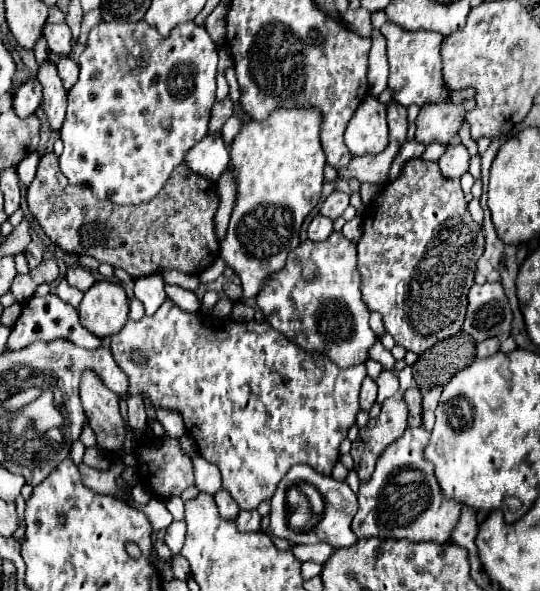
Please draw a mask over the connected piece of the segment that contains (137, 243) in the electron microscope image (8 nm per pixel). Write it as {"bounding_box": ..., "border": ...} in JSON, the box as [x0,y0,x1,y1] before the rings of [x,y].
{"bounding_box":[27,153,219,279],"border":[[[49,153],[39,159],[37,175],[33,183],[27,189],[27,205],[35,221],[41,225],[45,235],[59,245],[63,251],[77,253],[77,255],[89,255],[95,257],[99,263],[109,263],[115,269],[125,269],[131,279],[143,279],[167,269],[179,269],[187,275],[199,275],[201,263],[205,263],[205,269],[217,259],[219,255],[219,239],[215,233],[215,211],[217,211],[217,183],[205,177],[197,177],[185,163],[179,165],[165,189],[149,203],[143,205],[113,205],[113,203],[99,203],[93,201],[93,195],[85,187],[69,185],[63,173],[59,171],[59,159]]]}

